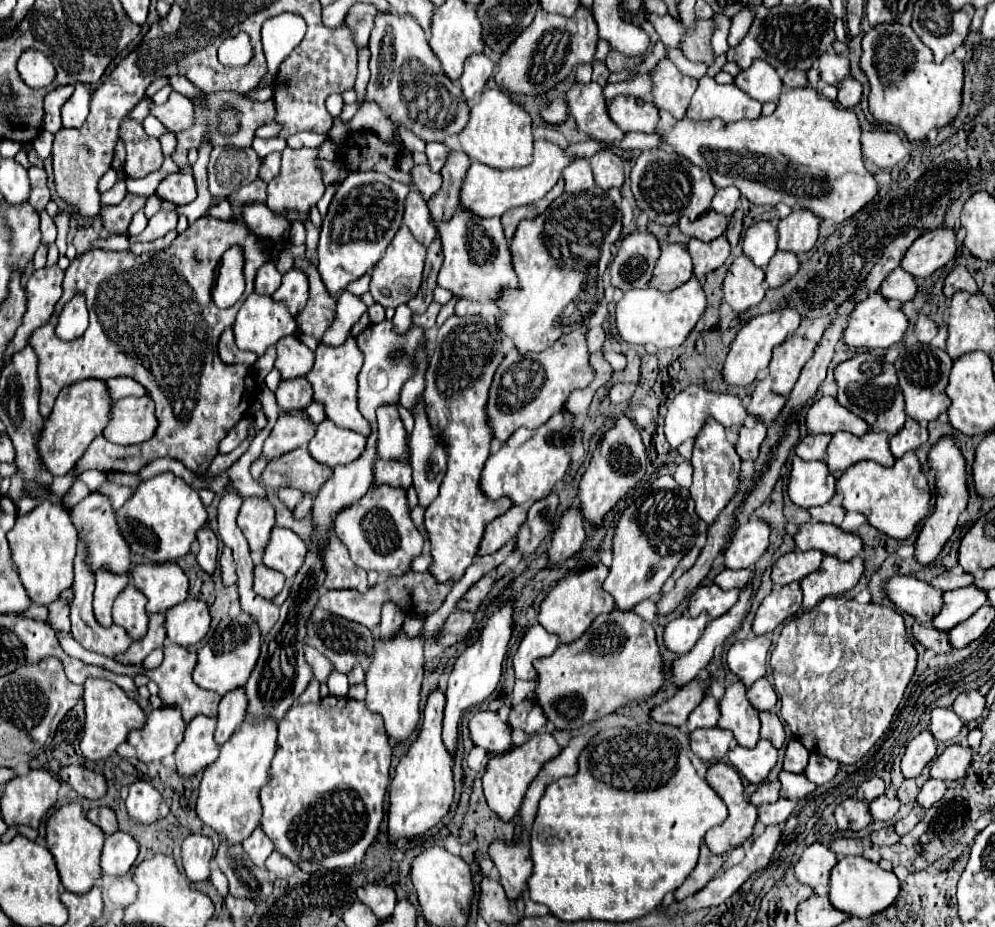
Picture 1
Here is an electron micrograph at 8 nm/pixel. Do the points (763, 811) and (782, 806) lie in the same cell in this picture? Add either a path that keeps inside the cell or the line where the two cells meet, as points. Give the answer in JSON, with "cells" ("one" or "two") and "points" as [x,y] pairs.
{"cells":"one","points":[[772,809]]}

